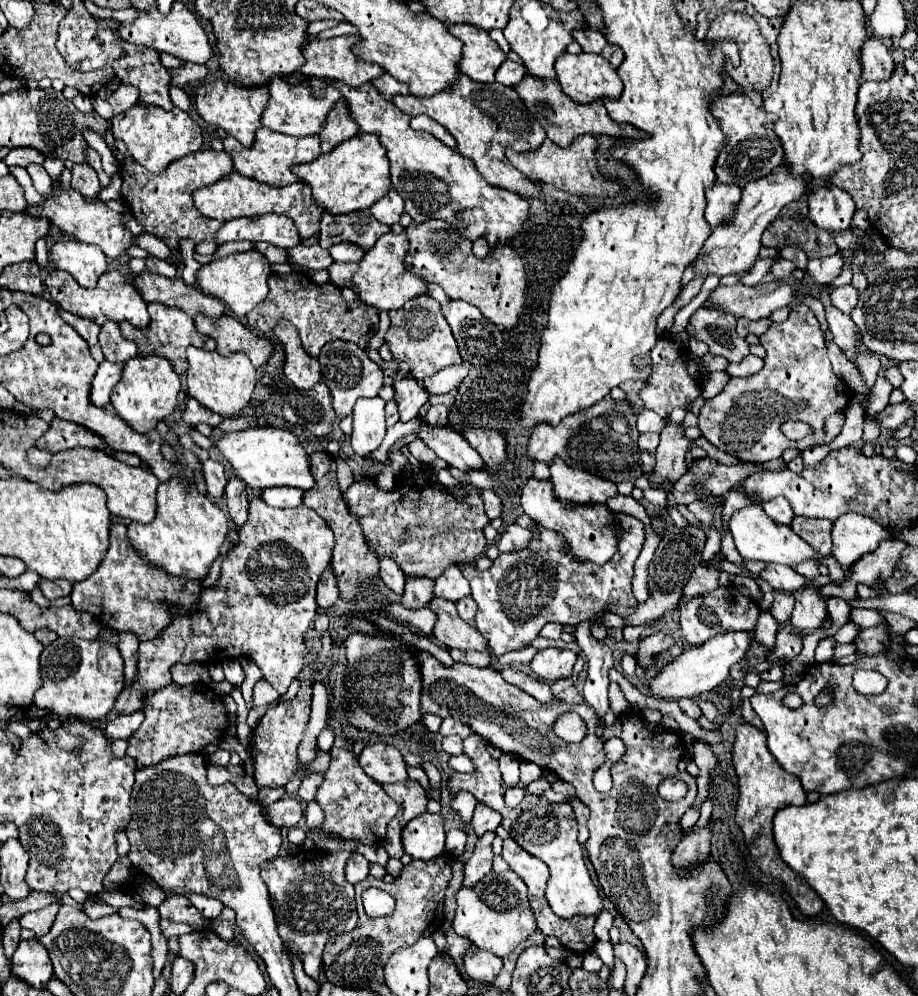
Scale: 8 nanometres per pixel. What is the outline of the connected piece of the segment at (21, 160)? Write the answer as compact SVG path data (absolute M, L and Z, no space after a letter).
M18 147L18 149L12 149L4 157L4 163L8 167L12 167L12 165L26 167L28 163L44 163L44 155L40 151L36 151L36 149L30 149L30 147Z

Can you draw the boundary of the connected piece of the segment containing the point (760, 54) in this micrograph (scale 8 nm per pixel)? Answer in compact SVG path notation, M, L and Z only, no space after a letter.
M728 11L724 15L718 15L712 21L706 39L712 39L712 41L732 39L732 41L738 43L738 49L740 49L740 65L738 67L732 67L732 79L740 87L754 87L754 89L762 91L762 89L766 89L770 85L772 75L774 75L774 57L770 53L770 43L762 35L760 27L756 25L756 21L750 15L736 13L736 11Z

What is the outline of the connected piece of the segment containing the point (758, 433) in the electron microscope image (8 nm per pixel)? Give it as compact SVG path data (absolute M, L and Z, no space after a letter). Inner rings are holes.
M792 307L784 323L772 323L760 337L760 345L766 349L764 367L756 375L732 379L720 395L706 401L698 415L698 427L714 447L752 463L778 459L790 447L804 451L820 443L824 439L824 419L842 411L852 395L844 381L832 373L826 339L810 307ZM790 419L808 423L812 433L804 439L788 441L780 425Z

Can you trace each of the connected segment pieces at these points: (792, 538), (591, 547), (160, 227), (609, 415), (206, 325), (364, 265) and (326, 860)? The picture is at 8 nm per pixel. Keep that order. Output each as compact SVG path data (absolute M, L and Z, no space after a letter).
M750 505L744 507L740 511L736 511L728 523L730 533L734 537L734 545L738 549L738 553L744 559L758 559L758 561L766 561L766 563L782 563L782 565L796 565L800 561L805 561L811 558L824 561L828 571L830 571L830 579L834 583L842 583L844 581L844 573L840 563L836 563L836 559L832 557L820 557L808 543L804 543L790 527L784 527L772 519L768 519L768 515L764 513L764 509L760 505Z
M530 477L522 489L522 507L524 513L534 519L538 525L548 527L564 537L566 553L572 559L592 561L596 565L604 565L610 561L616 553L616 543L620 539L620 523L614 519L614 513L606 507L560 507L556 503L556 497L552 495L552 483L548 481L536 481Z
M118 139L116 147L126 155L126 161L120 165L124 203L128 205L132 217L138 219L148 233L156 235L170 247L174 261L182 261L178 245L182 237L190 237L196 243L212 239L212 235L222 227L222 223L218 219L208 219L200 215L194 207L192 193L234 173L232 157L226 151L196 151L192 155L186 155L184 159L176 159L176 163L172 163L172 167L164 171L164 175L152 175L150 171L144 171L144 167L140 167L134 159L130 159L124 143L120 143Z
M602 399L588 411L578 411L576 415L564 417L564 423L558 423L556 427L534 427L526 455L528 459L542 461L546 465L560 457L566 465L588 471L612 483L636 481L642 477L638 437L640 433L636 429L636 415L632 409L624 403Z
M198 315L194 321L196 321L196 329L202 335L216 339L216 343L218 343L216 351L224 357L230 357L234 353L246 353L250 357L252 365L260 367L274 353L274 347L268 339L258 337L254 331L244 327L232 315L222 315L218 321L210 321L208 317Z
M386 233L382 235L376 245L358 261L358 263L334 263L328 273L330 273L330 279L336 287L344 289L344 287L350 287L364 303L376 307L376 309L384 309L384 311L390 311L390 309L400 309L406 301L414 299L414 297L420 297L420 295L426 295L428 293L428 285L424 279L418 279L418 275L410 273L404 265L404 255L408 253L408 235L406 233Z
M312 851L304 853L300 861L294 857L276 857L262 865L262 879L270 891L278 933L290 953L302 961L304 973L312 979L320 977L326 941L344 931L352 931L358 921L354 885L344 877L344 867L350 857L352 851Z

